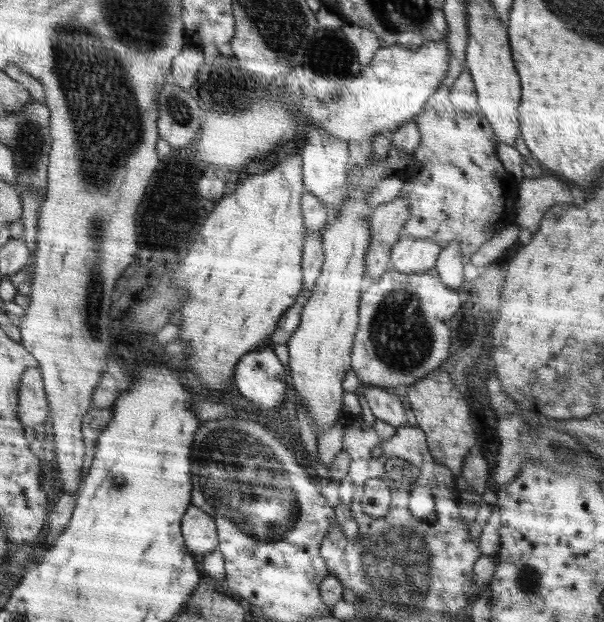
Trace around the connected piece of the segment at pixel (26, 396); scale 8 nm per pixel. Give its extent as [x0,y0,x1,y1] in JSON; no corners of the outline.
[20,368,49,427]

